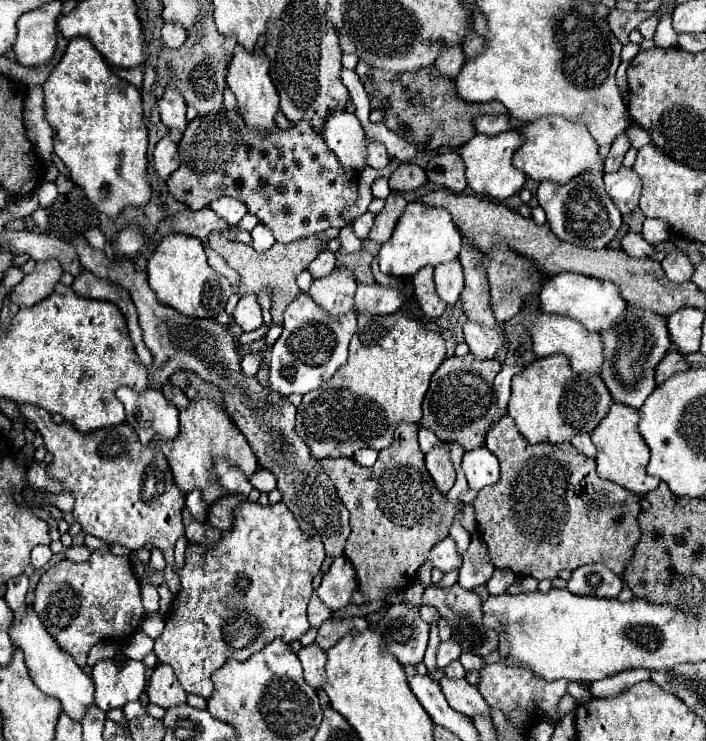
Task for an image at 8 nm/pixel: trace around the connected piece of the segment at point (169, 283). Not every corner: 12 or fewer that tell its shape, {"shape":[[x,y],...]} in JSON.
{"shape":[[168,234],[148,260],[158,302],[216,320],[232,294],[198,238]]}

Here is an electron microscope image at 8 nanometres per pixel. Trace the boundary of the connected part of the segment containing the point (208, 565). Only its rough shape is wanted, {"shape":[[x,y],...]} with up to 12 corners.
{"shape":[[242,502],[186,546],[154,654],[210,698],[226,660],[308,632],[322,542]]}

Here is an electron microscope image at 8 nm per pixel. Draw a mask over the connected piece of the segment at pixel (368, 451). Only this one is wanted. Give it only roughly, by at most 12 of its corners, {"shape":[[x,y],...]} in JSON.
{"shape":[[362,448],[354,454],[360,466],[374,466],[376,450]]}

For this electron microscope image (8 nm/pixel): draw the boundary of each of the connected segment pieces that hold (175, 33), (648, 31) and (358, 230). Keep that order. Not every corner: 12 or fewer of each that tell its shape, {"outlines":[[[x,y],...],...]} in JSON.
{"outlines":[[[164,22],[162,40],[168,48],[180,48],[186,40],[182,24]],[[658,16],[648,18],[638,28],[646,40],[654,38]],[[370,212],[354,220],[352,230],[356,238],[366,240],[372,228]]]}

